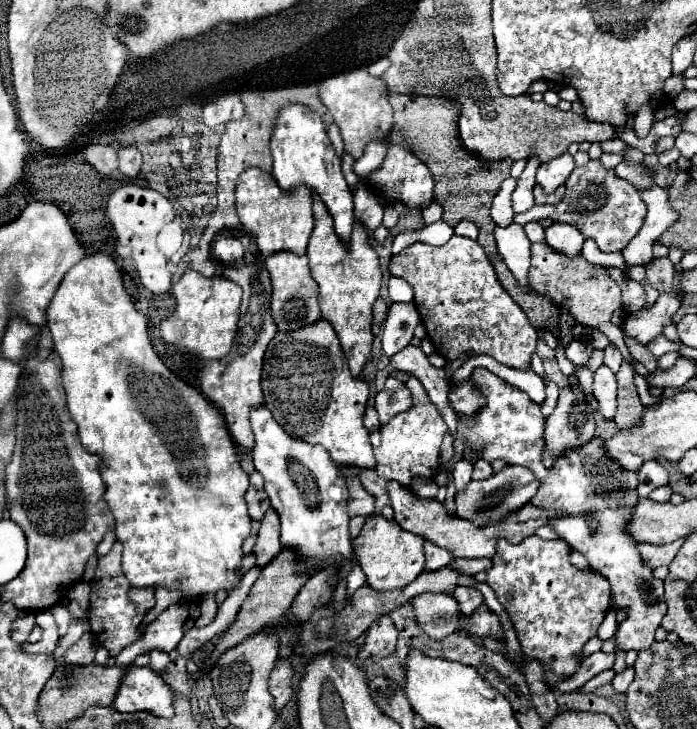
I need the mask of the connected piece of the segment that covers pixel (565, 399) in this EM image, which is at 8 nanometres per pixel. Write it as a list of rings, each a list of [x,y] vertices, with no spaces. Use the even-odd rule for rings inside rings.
[[[563,389],[557,401],[557,407],[553,415],[545,423],[545,467],[553,467],[553,459],[563,457],[571,449],[581,449],[595,433],[595,419],[593,419],[593,409],[585,401],[585,395],[575,389]]]

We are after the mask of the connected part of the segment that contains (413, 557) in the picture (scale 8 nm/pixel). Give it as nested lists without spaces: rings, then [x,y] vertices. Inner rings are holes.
[[[383,515],[365,519],[359,535],[353,539],[353,549],[359,567],[367,577],[369,587],[377,591],[391,591],[405,587],[423,571],[425,565],[423,539],[419,535],[411,535],[403,531],[397,523],[387,521]]]

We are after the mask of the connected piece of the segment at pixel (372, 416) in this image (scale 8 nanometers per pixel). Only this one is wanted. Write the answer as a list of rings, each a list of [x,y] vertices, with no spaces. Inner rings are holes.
[[[368,406],[363,419],[365,427],[370,431],[378,430],[380,427],[377,411],[374,407]]]

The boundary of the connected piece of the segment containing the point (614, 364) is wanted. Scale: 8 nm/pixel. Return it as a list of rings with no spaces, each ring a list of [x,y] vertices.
[[[609,345],[605,349],[605,361],[603,361],[603,365],[607,365],[613,373],[617,373],[619,367],[621,367],[621,363],[623,363],[623,357],[621,357],[619,349],[615,345]]]

